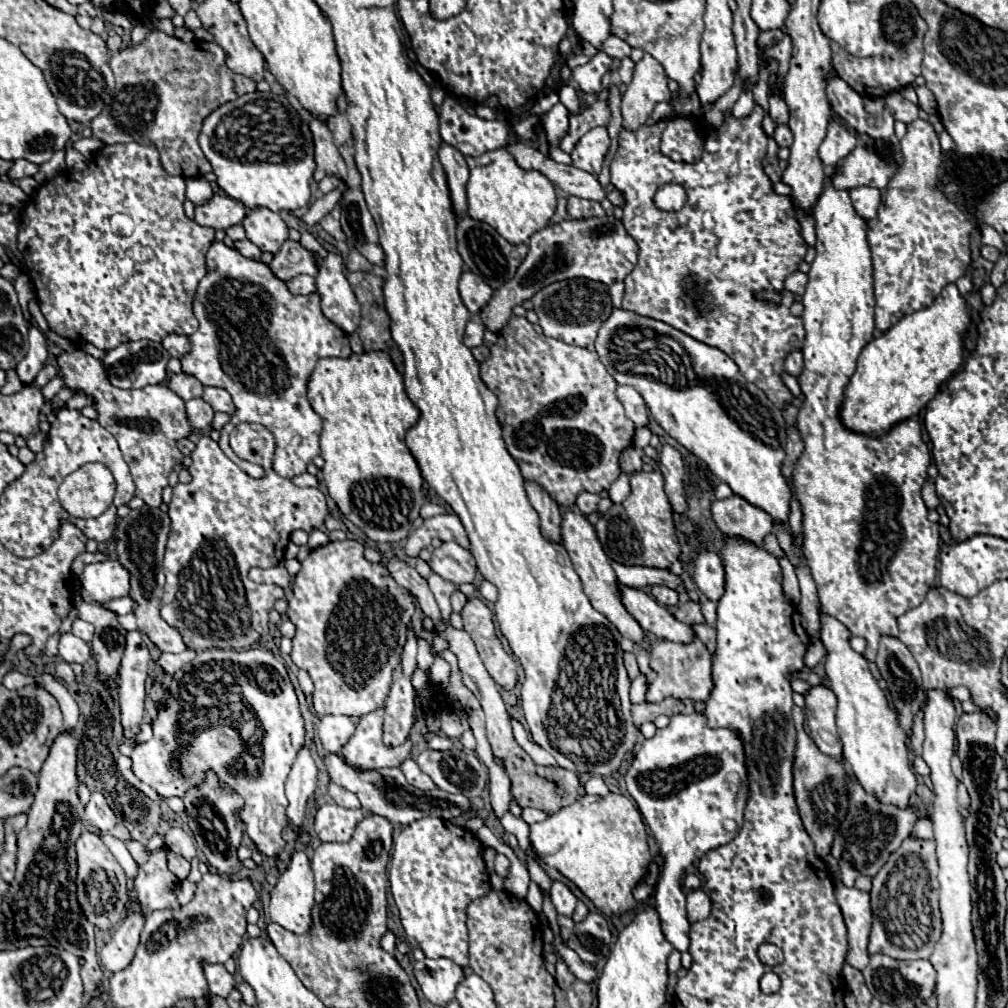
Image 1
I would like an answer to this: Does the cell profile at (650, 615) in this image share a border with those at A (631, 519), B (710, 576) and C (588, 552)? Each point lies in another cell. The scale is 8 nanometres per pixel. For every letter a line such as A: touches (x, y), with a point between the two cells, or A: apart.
A: apart
B: apart
C: touches (629, 612)

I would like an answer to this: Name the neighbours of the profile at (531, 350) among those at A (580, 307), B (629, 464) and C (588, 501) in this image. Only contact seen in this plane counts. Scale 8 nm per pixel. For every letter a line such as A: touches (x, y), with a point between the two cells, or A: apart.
A: touches (559, 338)
B: touches (620, 454)
C: touches (580, 492)

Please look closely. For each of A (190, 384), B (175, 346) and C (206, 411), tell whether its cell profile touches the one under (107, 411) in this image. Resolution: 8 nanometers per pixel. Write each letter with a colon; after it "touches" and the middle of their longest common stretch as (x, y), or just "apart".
A: touches (175, 393)
B: apart
C: touches (187, 417)

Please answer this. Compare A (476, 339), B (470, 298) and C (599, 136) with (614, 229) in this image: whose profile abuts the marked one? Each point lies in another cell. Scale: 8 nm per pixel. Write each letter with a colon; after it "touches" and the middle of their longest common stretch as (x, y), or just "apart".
A: touches (482, 322)
B: touches (486, 304)
C: apart

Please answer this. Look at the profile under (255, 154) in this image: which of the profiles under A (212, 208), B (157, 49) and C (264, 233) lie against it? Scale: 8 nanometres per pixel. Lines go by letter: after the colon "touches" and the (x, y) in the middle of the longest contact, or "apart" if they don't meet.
A: touches (231, 197)
B: touches (209, 114)
C: touches (265, 207)

